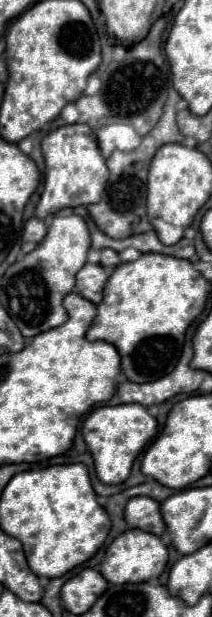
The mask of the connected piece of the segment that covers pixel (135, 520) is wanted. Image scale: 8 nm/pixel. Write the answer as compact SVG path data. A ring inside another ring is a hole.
M135 496L125 506L125 520L131 528L141 528L161 536L165 532L165 522L159 510L159 502L149 496Z

